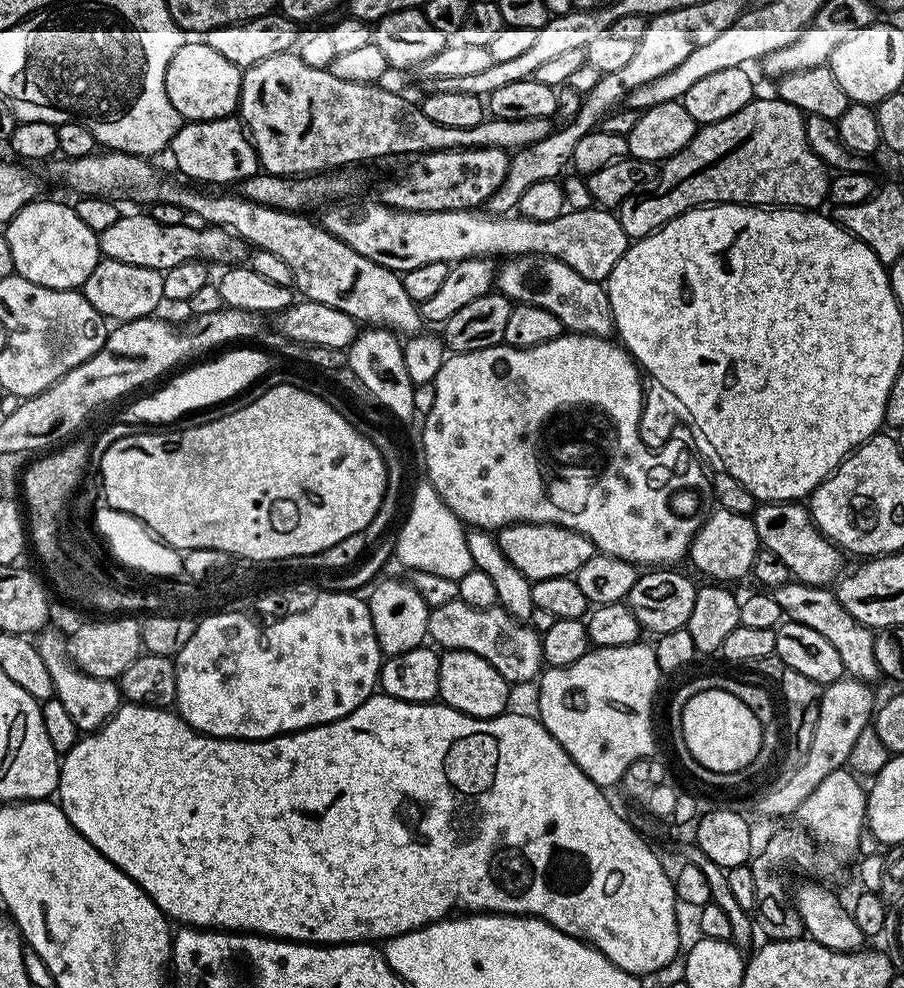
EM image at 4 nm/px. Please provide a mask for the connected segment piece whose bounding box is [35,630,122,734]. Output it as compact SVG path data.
M41 631L35 645L42 654L42 662L46 662L46 670L50 670L50 679L54 681L56 691L55 699L60 700L62 706L66 706L70 719L74 726L80 728L81 733L94 732L119 710L122 703L119 683L115 680L96 680L92 676L85 676L68 657L65 637L63 635L60 637L58 633L52 631Z

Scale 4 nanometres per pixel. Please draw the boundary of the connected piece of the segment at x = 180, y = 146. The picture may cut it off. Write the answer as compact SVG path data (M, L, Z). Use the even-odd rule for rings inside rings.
M229 118L226 120L193 120L191 122L181 123L180 129L178 130L178 134L174 134L174 138L172 139L170 145L170 153L171 152L172 152L172 160L174 163L176 163L177 170L181 172L181 174L179 173L179 175L181 177L189 176L189 178L188 177L184 177L184 178L187 178L189 181L192 182L199 182L201 185L204 186L212 186L208 184L232 184L232 186L236 186L239 185L241 180L245 180L246 178L255 176L257 172L261 171L260 160L259 158L256 157L256 148L252 144L252 141L243 123L241 123L241 121L236 118Z

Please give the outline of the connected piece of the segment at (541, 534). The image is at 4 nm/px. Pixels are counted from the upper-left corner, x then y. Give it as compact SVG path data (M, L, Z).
M511 524L509 528L499 529L495 538L502 554L533 582L542 578L575 577L577 570L594 555L592 543L586 537L557 524Z

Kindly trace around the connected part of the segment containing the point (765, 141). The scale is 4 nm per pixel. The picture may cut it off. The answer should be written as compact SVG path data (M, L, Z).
M754 98L746 106L742 106L738 114L730 114L730 118L722 118L722 122L697 127L692 141L681 152L663 161L660 177L651 189L635 192L630 198L626 198L626 202L620 204L618 215L622 222L622 230L626 230L629 241L635 242L654 234L659 228L670 223L675 216L681 216L691 208L710 204L819 209L819 204L828 200L830 169L821 162L818 154L814 154L814 150L810 150L810 142L806 142L804 113L778 98L771 99Z

